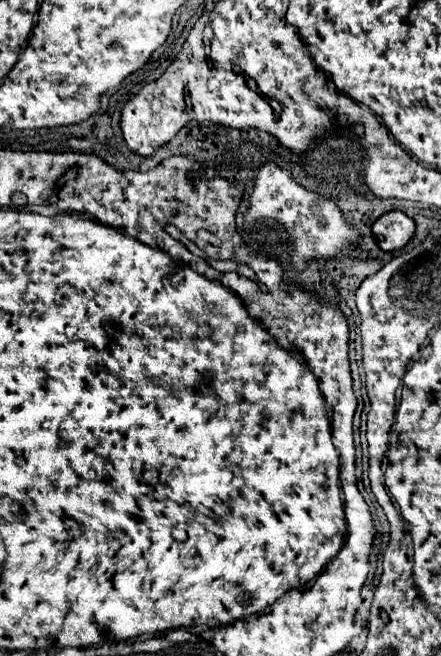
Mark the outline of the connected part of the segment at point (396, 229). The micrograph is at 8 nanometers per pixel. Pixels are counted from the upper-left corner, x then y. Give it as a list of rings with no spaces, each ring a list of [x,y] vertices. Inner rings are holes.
[[[402,211],[384,213],[372,225],[372,233],[384,251],[396,251],[406,247],[408,241],[414,237],[414,231],[416,223]]]

